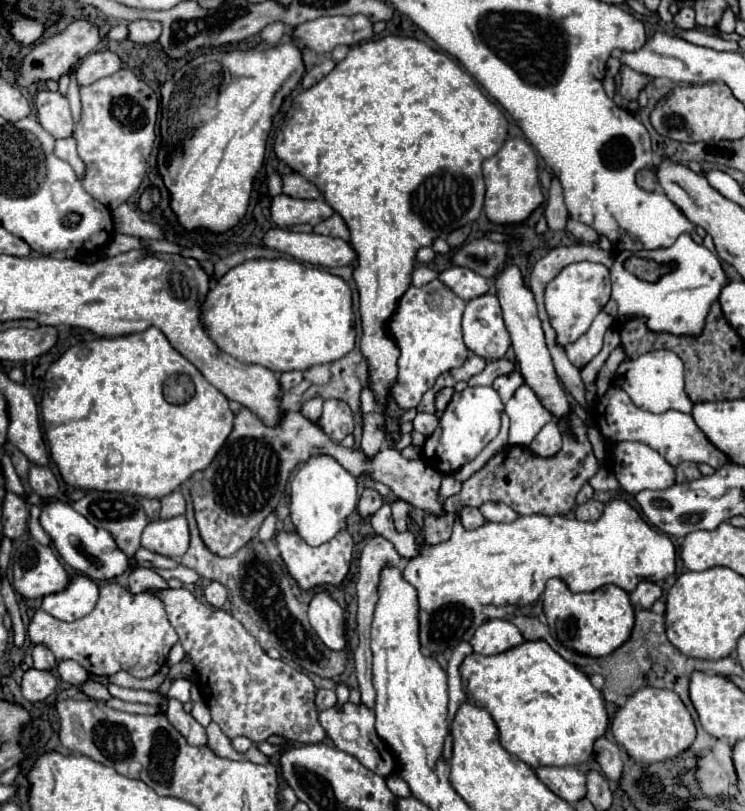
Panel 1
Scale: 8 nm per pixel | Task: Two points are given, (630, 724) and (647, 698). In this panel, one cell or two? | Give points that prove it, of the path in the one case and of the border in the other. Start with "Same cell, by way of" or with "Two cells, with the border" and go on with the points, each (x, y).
Same cell, by way of (638, 699)

